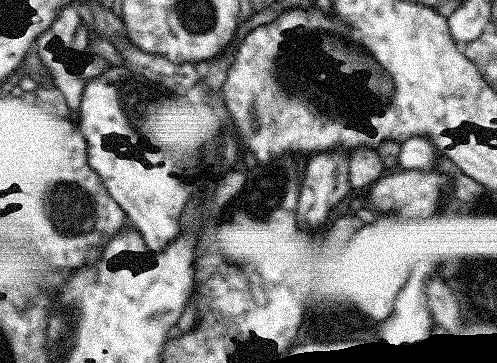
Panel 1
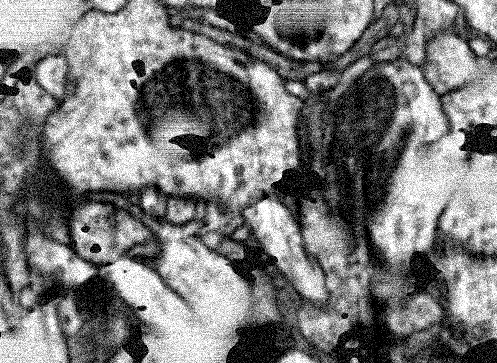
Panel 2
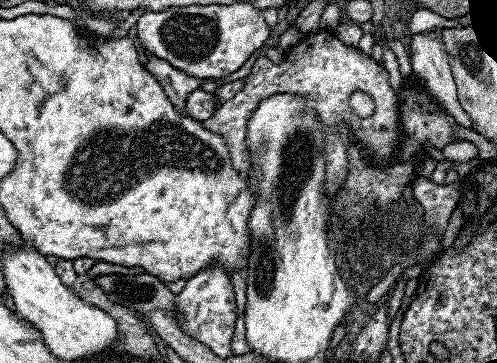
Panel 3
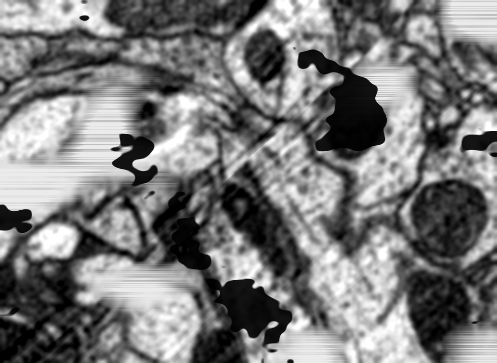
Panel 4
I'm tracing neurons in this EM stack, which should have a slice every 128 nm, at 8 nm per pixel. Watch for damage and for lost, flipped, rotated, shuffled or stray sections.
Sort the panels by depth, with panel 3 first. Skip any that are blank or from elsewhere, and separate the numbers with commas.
3, 2, 1, 4

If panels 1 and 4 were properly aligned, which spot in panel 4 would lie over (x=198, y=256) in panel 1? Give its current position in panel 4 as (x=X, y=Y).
(x=315, y=279)

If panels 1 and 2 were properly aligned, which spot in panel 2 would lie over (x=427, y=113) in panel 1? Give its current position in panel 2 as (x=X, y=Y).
(x=102, y=149)

